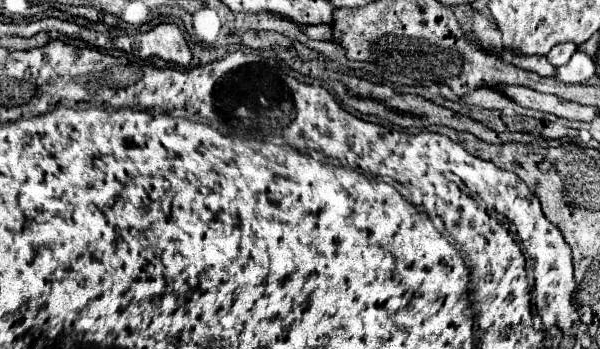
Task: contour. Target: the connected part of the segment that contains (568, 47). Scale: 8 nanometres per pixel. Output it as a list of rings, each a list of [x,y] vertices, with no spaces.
[[[563,42],[563,44],[557,44],[555,48],[551,48],[551,52],[549,52],[549,62],[553,64],[553,66],[563,66],[563,64],[567,64],[569,62],[569,58],[575,54],[579,50],[579,46],[575,46],[573,42]]]

